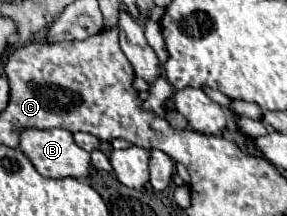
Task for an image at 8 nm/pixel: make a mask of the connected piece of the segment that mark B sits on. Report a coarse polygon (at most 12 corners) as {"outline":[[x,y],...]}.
{"outline":[[27,128],[19,148],[47,178],[89,178],[69,130]]}

